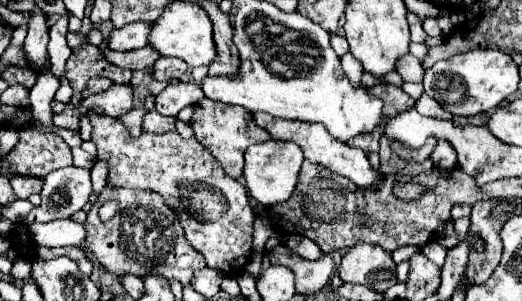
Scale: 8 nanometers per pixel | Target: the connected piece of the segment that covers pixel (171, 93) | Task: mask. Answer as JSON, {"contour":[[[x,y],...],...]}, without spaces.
{"contour":[[[181,82],[181,84],[169,84],[161,94],[157,94],[155,98],[155,110],[159,114],[167,114],[167,116],[177,116],[181,112],[181,108],[185,108],[187,104],[197,104],[204,98],[201,86],[193,84],[193,82]]]}

